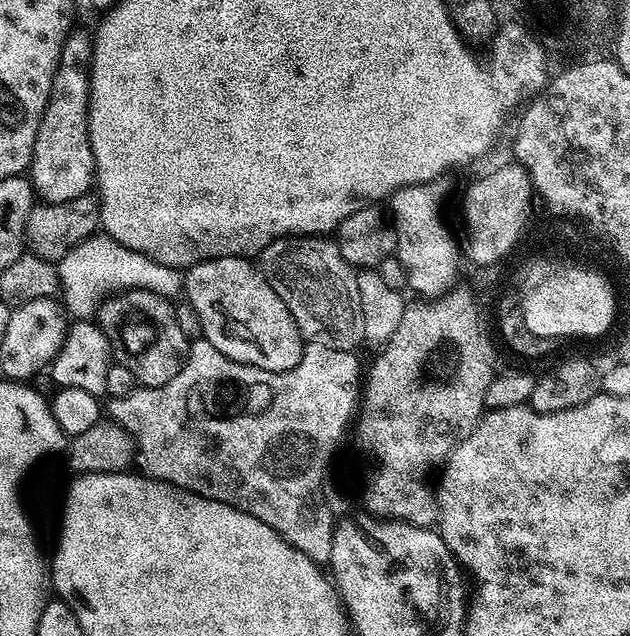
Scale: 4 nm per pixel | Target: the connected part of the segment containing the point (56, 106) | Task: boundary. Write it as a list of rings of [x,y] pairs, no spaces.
[[[79,28],[73,29],[68,35],[68,39],[64,41],[64,47],[60,53],[60,63],[56,69],[56,75],[52,81],[52,91],[50,92],[50,100],[46,104],[46,108],[42,112],[42,120],[38,124],[38,136],[34,140],[34,152],[32,153],[32,165],[30,167],[30,181],[32,189],[37,195],[41,194],[41,199],[44,202],[65,202],[66,200],[74,200],[78,196],[89,193],[93,189],[94,179],[96,176],[96,161],[94,160],[94,152],[92,151],[91,138],[88,135],[88,122],[89,122],[89,102],[92,99],[92,80],[90,77],[90,63],[92,61],[92,39],[93,35],[88,34]]]

